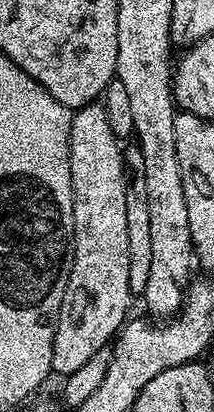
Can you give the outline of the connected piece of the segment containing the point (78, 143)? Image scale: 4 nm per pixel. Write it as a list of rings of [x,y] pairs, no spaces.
[[[92,103],[74,110],[69,139],[69,167],[73,183],[73,227],[75,239],[71,246],[71,270],[65,287],[59,317],[55,321],[53,359],[51,368],[56,374],[66,375],[81,371],[93,355],[104,352],[128,320],[127,308],[133,294],[129,287],[129,227],[125,223],[125,171],[124,146],[121,138],[109,127],[105,107]]]

